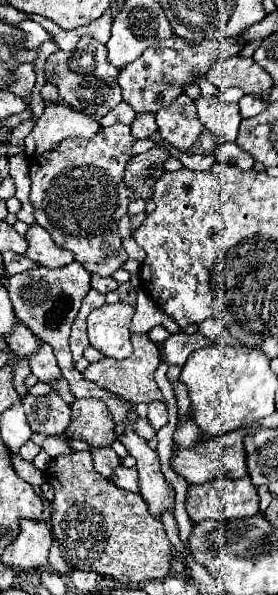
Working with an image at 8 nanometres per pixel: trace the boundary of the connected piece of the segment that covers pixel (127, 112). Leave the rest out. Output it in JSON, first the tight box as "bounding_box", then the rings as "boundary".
{"bounding_box":[98,103,136,127],"boundary":[[[120,103],[116,109],[112,109],[108,115],[104,115],[98,123],[100,123],[100,127],[110,127],[110,125],[114,125],[114,123],[130,125],[130,123],[134,121],[134,117],[136,117],[134,109],[132,109],[130,105],[126,105],[126,103]]]}

